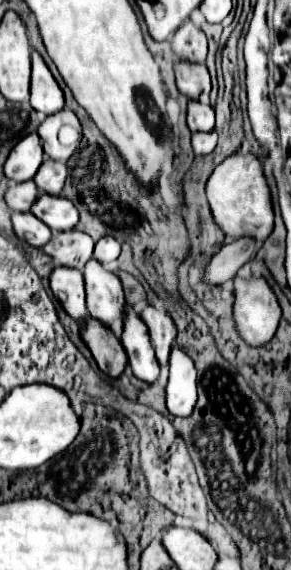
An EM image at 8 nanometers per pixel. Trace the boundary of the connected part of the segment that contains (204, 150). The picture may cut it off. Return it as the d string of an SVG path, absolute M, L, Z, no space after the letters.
M211 130L211 132L195 132L191 142L193 142L193 150L195 150L197 156L211 154L215 144L217 144L217 134L215 134L215 130Z

